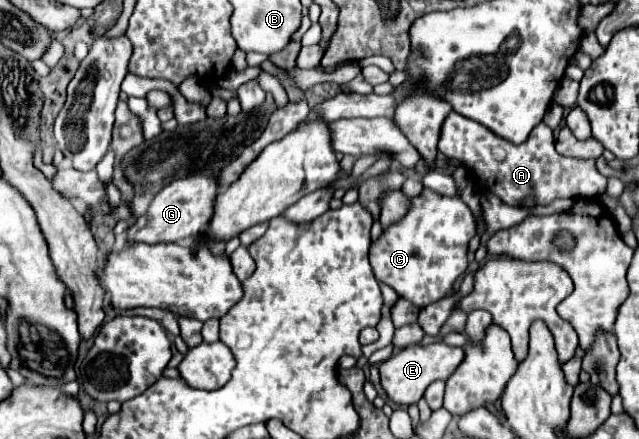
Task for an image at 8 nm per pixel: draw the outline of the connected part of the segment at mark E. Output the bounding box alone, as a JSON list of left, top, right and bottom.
[380,342,464,406]

